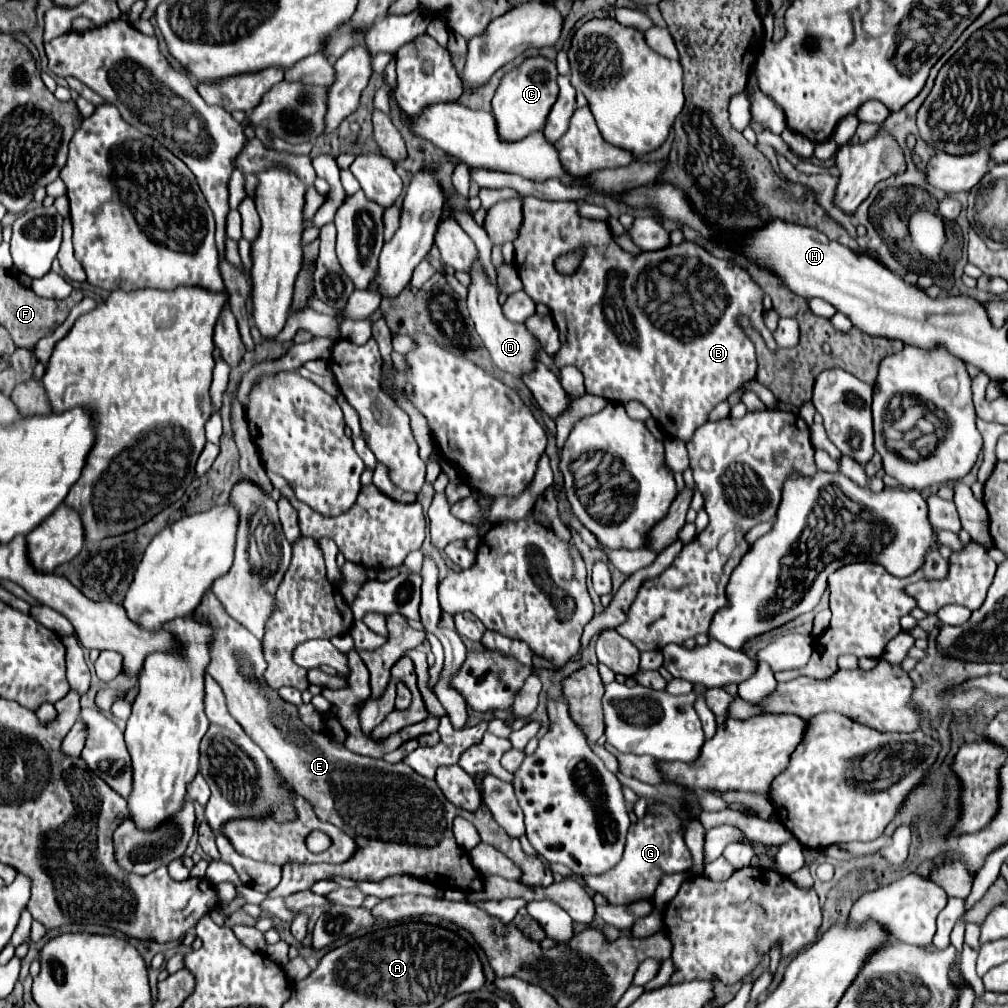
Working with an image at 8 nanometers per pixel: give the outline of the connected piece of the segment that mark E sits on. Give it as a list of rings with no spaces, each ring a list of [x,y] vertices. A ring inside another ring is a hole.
[[[208,591],[200,603],[200,611],[208,611],[216,619],[216,643],[212,643],[212,661],[208,673],[220,683],[228,711],[242,725],[248,737],[268,755],[272,765],[280,771],[286,783],[304,797],[318,819],[328,821],[348,833],[358,849],[354,855],[340,863],[286,863],[282,867],[280,885],[270,891],[270,897],[288,897],[292,893],[310,889],[316,881],[342,875],[352,881],[382,881],[390,875],[412,875],[432,885],[450,887],[458,891],[476,891],[482,887],[482,875],[472,867],[468,853],[456,843],[452,835],[454,817],[468,819],[484,837],[484,843],[498,847],[504,855],[522,867],[522,883],[526,885],[552,885],[552,871],[538,859],[522,851],[520,839],[510,837],[492,817],[483,800],[482,779],[487,773],[479,773],[473,779],[481,793],[481,805],[476,811],[466,811],[452,805],[434,779],[416,775],[406,763],[386,763],[384,759],[362,757],[348,751],[342,743],[334,741],[326,733],[312,731],[302,723],[298,707],[286,703],[276,689],[264,681],[268,667],[260,641],[244,631],[222,607],[222,603]]]

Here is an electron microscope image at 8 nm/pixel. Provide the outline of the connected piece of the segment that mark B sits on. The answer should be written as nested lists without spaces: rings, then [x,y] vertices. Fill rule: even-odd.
[[[528,195],[522,197],[522,217],[524,221],[514,241],[516,271],[524,283],[524,291],[534,301],[550,307],[552,319],[562,333],[562,349],[554,357],[554,363],[558,367],[578,367],[584,375],[586,393],[604,397],[610,403],[642,403],[666,435],[688,441],[696,427],[706,421],[708,411],[756,377],[754,345],[736,323],[738,315],[750,317],[764,341],[776,345],[762,321],[764,293],[760,287],[740,267],[710,257],[702,247],[684,241],[664,251],[632,255],[618,247],[606,221],[582,217],[574,201],[542,201]],[[576,249],[584,253],[578,271],[572,275],[558,273],[554,261]]]

